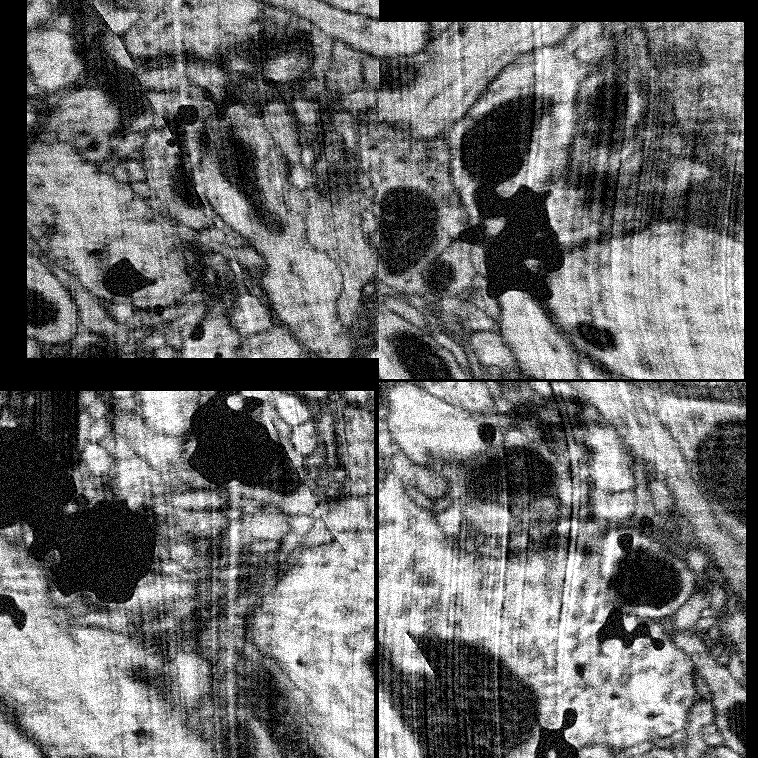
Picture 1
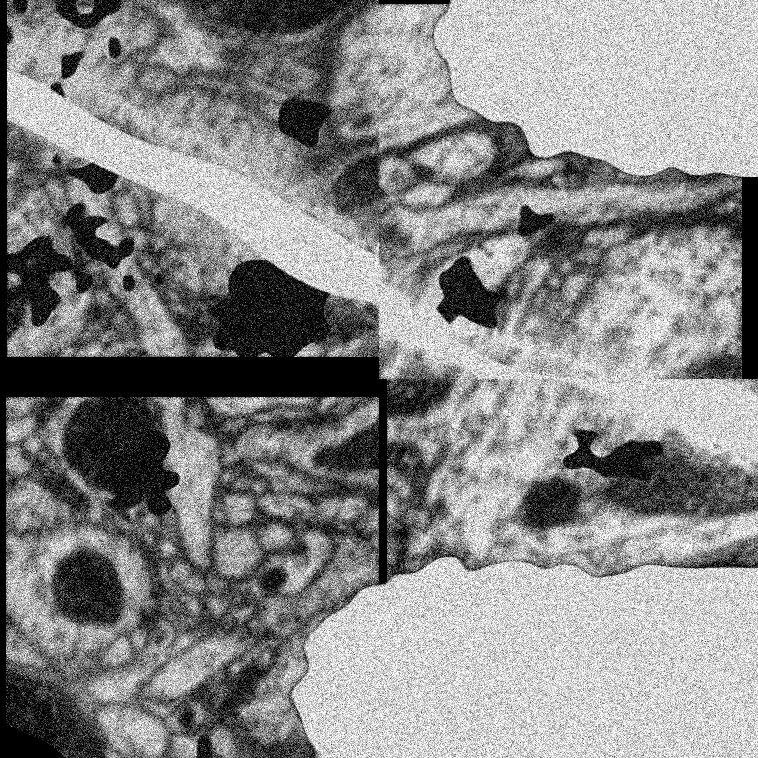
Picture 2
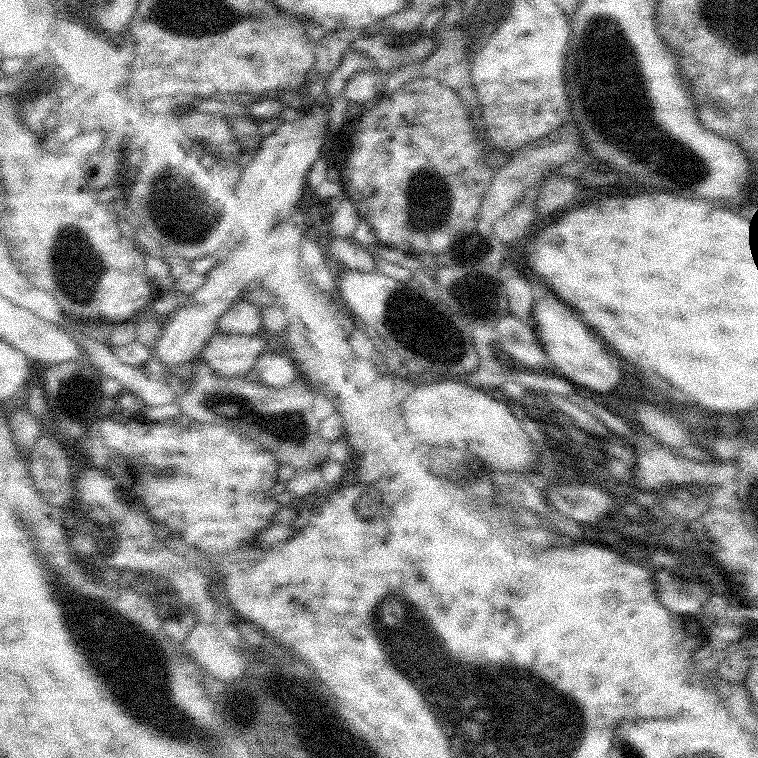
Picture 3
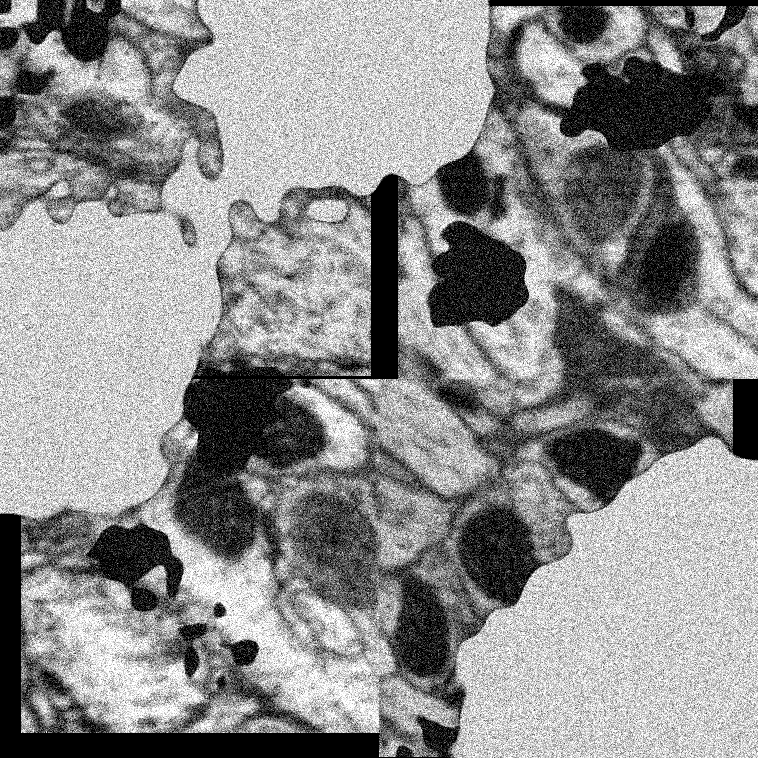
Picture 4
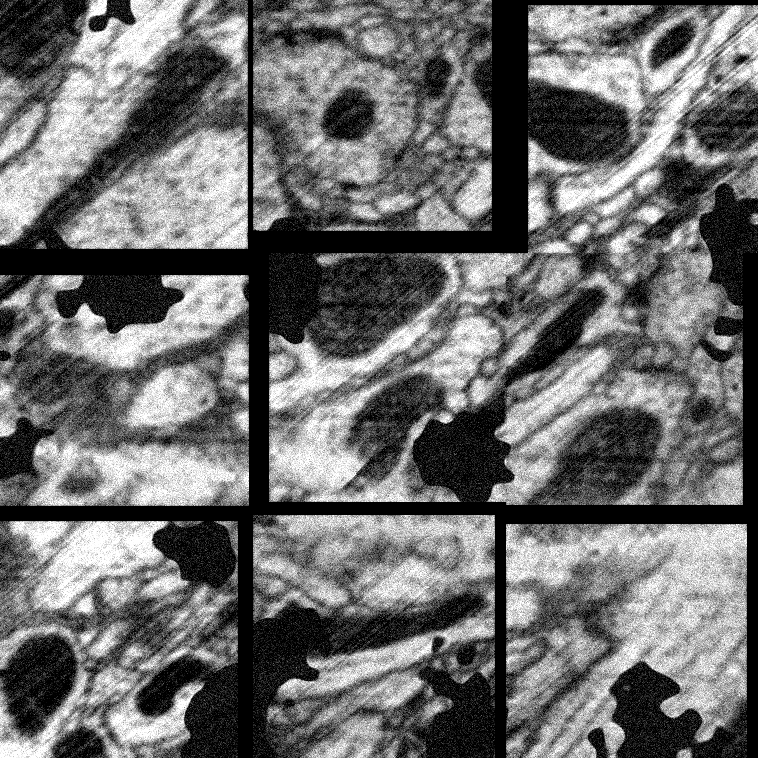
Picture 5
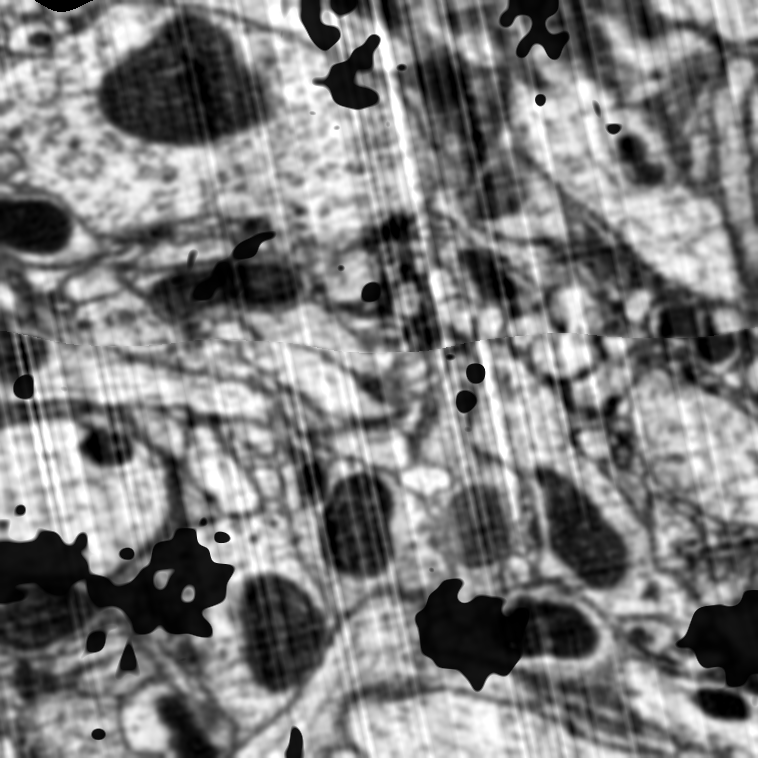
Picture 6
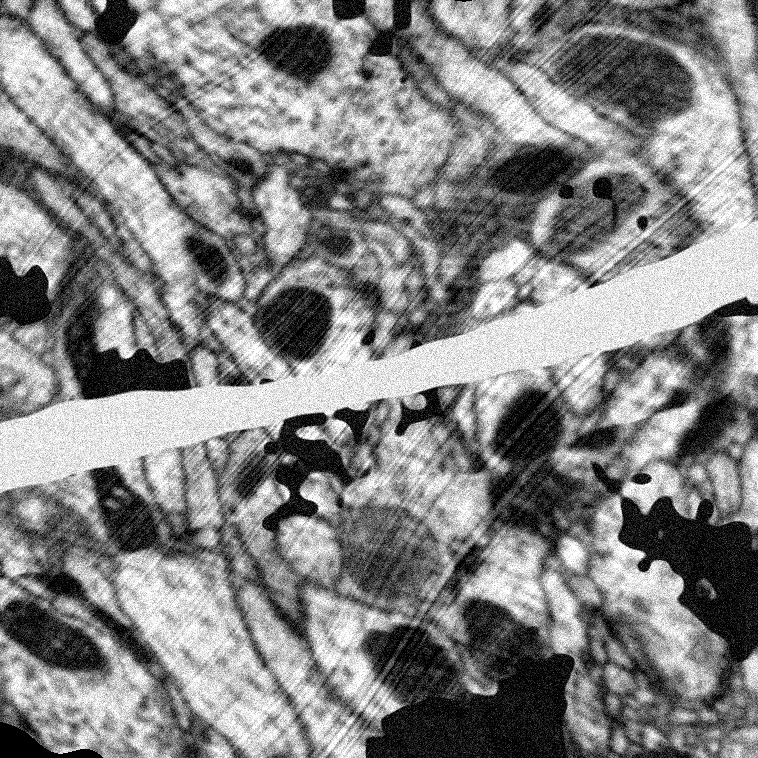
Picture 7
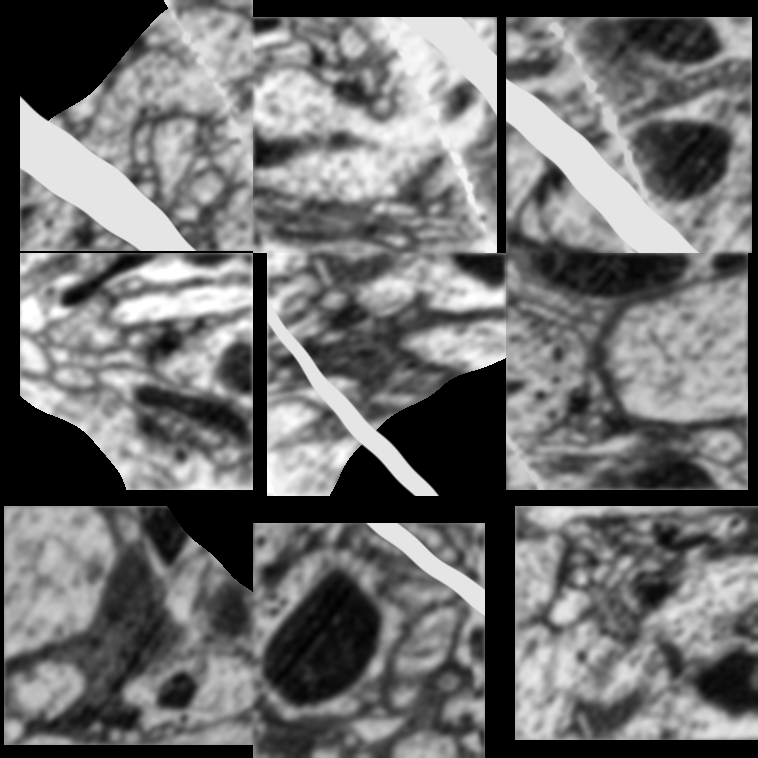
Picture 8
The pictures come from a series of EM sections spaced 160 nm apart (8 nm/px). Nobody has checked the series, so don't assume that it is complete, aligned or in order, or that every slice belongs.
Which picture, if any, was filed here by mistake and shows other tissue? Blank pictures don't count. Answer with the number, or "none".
none

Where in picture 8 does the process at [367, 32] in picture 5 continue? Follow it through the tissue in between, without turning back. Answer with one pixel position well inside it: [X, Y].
[207, 190]

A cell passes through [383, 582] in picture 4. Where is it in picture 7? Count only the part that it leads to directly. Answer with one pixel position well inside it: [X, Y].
[247, 496]

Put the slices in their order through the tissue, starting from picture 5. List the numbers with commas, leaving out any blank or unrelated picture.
5, 8, 2, 3, 1, 6, 4, 7

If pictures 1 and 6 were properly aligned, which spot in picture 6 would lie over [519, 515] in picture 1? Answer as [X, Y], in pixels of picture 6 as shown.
[181, 264]

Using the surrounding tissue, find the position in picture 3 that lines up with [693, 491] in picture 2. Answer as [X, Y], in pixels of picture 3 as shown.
[488, 739]

